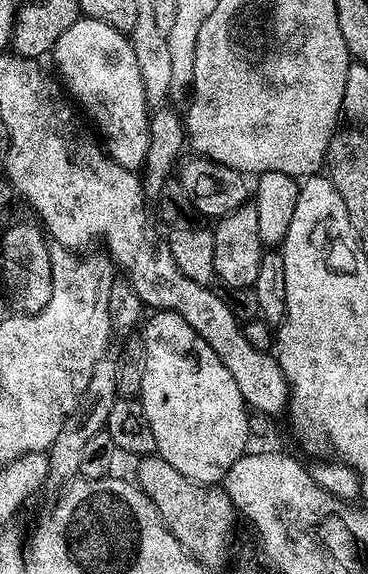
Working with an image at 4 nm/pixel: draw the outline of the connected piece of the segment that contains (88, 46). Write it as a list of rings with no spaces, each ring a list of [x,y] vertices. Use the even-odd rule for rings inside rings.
[[[79,17],[75,25],[59,37],[51,59],[57,62],[56,74],[64,90],[82,112],[85,110],[97,122],[107,154],[123,165],[123,169],[140,172],[147,157],[151,104],[145,95],[130,36],[98,19]]]

